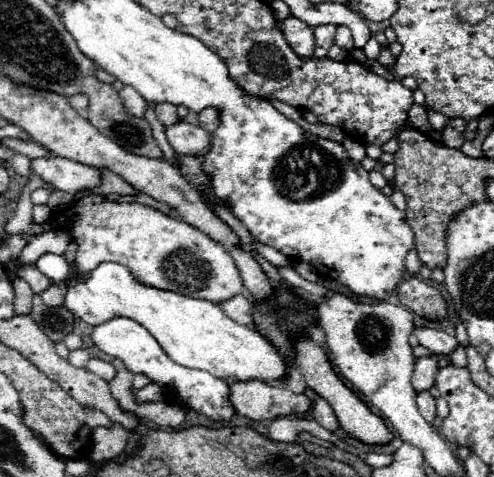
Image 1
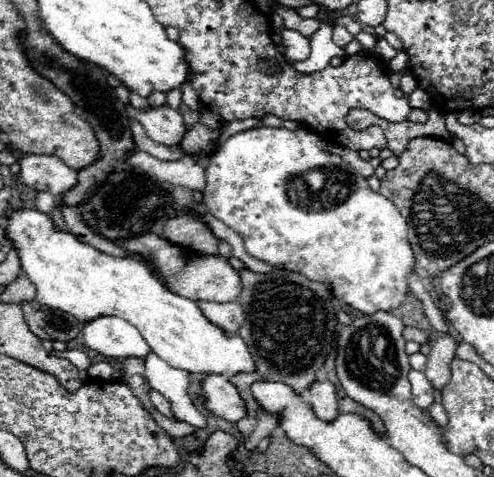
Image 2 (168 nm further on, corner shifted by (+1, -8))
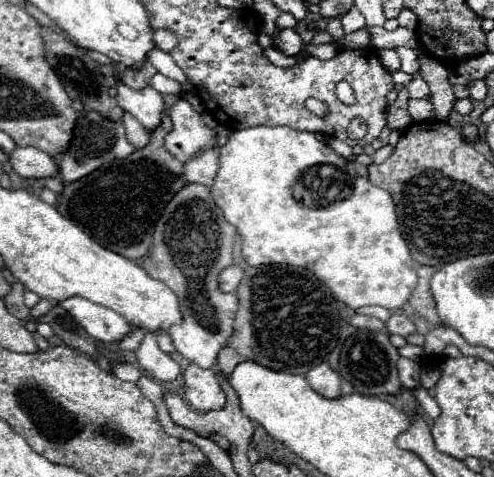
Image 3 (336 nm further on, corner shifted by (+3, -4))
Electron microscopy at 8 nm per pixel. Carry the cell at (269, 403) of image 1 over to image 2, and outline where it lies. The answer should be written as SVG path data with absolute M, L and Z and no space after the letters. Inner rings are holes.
M205 374L201 380L203 390L203 406L229 422L237 422L247 416L245 402L241 400L237 388L229 382L229 374Z

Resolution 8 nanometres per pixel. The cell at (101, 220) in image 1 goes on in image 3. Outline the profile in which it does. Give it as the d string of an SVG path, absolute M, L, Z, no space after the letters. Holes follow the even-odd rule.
M227 266L221 274L219 274L219 288L221 292L235 292L239 282L243 278L243 270L239 266Z

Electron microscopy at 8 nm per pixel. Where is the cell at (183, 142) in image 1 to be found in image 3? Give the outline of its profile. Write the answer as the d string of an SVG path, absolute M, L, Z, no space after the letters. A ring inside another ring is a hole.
M117 84L115 100L125 112L133 114L147 130L153 132L161 126L161 118L165 114L165 100L151 86L145 86L143 90L133 90L125 84Z

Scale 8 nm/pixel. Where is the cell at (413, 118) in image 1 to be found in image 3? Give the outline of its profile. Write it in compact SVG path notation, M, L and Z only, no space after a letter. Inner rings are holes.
M429 98L425 100L409 100L409 114L415 122L427 122L435 120L435 110Z

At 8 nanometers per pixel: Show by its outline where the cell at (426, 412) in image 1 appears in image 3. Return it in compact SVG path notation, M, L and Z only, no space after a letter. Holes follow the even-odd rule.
M401 358L397 362L397 368L399 368L399 378L401 378L401 384L403 388L407 390L415 390L421 386L421 380L419 380L419 364L409 360L409 358Z

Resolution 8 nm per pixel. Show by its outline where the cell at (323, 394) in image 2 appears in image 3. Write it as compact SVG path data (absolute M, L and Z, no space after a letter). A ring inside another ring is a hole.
M317 364L317 368L311 368L307 372L307 382L323 398L339 396L339 376L327 364Z

